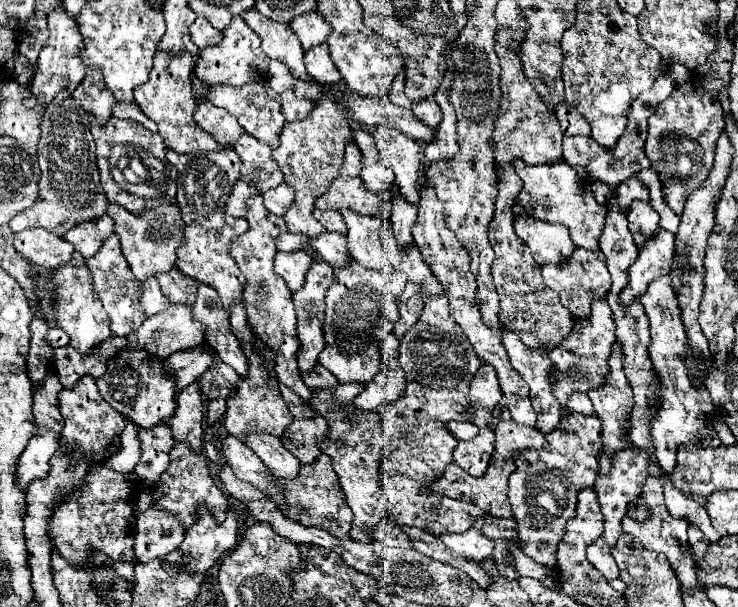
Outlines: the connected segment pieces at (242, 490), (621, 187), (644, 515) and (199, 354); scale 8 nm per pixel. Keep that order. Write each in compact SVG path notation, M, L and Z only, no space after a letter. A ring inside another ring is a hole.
M222 464L222 466L220 466L220 480L222 480L224 488L226 488L226 494L232 496L232 498L236 498L236 500L250 502L250 500L258 500L258 498L264 496L264 494L262 494L258 488L254 488L252 484L236 478L236 474L232 472L232 468L230 468L228 464Z
M632 176L630 180L624 180L622 184L618 184L616 194L618 194L618 204L624 212L628 212L628 206L634 200L648 200L648 188L638 176Z
M636 498L634 502L628 504L626 516L634 518L634 520L648 520L650 518L650 510L648 510L648 506L646 506L646 502L642 498Z
M198 346L190 352L176 352L174 356L170 356L170 360L164 362L164 370L168 374L174 372L176 390L182 390L192 384L198 376L202 376L202 372L206 372L210 364L214 364L212 360L212 350L208 346Z

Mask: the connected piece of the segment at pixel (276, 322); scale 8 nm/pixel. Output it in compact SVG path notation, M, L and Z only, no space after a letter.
M252 196L246 206L246 220L250 228L232 238L230 244L230 256L236 260L240 272L246 278L244 286L244 308L246 308L246 318L252 334L260 338L274 354L276 354L276 378L280 384L292 388L302 400L310 400L312 396L310 388L302 384L298 364L296 364L296 352L300 348L298 338L296 338L296 312L292 306L292 292L288 290L286 282L274 272L274 256L276 256L276 242L274 238L286 230L286 224L280 216L274 216L266 210L262 196Z

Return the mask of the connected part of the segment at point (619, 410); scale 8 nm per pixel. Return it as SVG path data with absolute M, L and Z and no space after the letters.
M616 342L612 346L612 354L608 358L608 366L610 366L610 372L608 376L604 378L604 384L596 390L590 390L588 396L594 404L594 410L598 414L598 418L602 420L602 438L604 438L604 452L600 456L600 474L606 472L606 468L610 468L610 456L614 452L618 452L618 448L624 448L626 446L626 432L624 432L624 420L626 416L630 414L632 410L632 392L630 392L630 384L626 380L626 374L624 374L624 366L622 366L622 346Z

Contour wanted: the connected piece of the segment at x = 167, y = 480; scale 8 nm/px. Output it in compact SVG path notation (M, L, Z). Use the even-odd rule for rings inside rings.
M176 444L170 450L170 466L162 472L158 484L152 488L150 496L152 496L152 506L168 510L184 528L194 526L194 522L198 520L200 506L206 506L218 524L222 524L226 520L228 502L226 502L226 496L222 494L222 490L210 478L210 472L206 466L206 456L194 454L194 450L186 448L186 444Z

